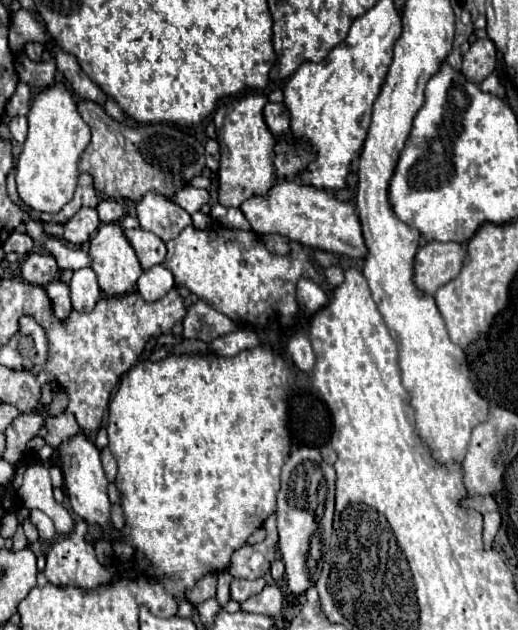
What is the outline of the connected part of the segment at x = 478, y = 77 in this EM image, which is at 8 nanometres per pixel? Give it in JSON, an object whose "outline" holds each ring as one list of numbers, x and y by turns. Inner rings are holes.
{"outline":[[479,39,471,45,471,49,463,55,463,75,471,83,481,83,497,63,497,51,491,39]]}

